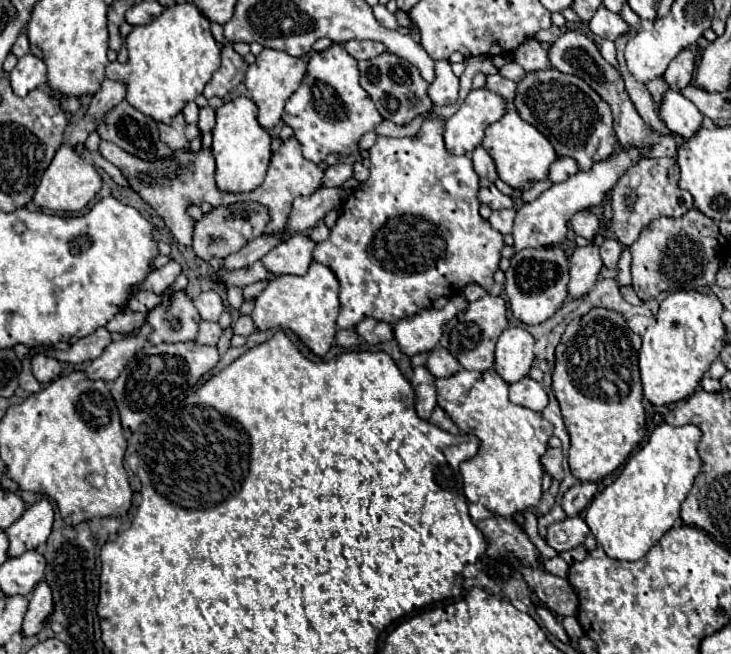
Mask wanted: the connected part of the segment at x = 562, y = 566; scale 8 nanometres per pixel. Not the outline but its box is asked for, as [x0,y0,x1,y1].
[544,556,568,578]

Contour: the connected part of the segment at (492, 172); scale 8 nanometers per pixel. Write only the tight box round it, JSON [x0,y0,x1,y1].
[472,146,498,182]

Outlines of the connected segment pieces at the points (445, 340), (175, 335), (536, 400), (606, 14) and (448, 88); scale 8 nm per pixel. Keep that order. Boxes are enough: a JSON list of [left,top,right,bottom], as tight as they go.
[[440,294,508,372],[148,292,200,344],[510,376,548,412],[590,6,630,40],[428,60,460,106]]

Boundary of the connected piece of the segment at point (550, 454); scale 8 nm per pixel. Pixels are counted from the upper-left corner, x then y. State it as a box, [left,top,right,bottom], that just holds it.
[542,448,564,480]

